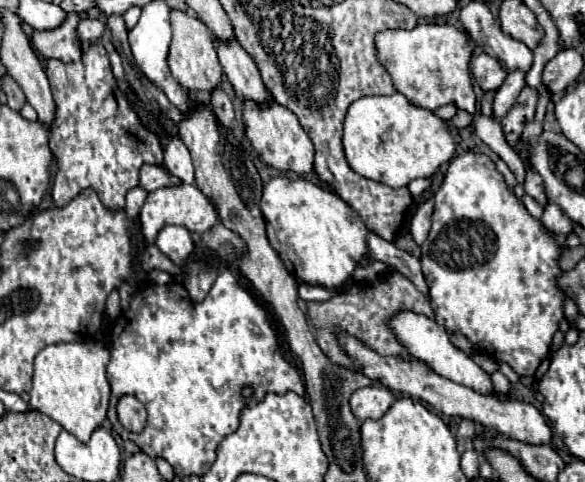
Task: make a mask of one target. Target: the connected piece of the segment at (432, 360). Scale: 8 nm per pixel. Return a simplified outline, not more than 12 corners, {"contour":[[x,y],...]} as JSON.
{"contour":[[399,312],[393,332],[433,372],[481,394],[489,374],[437,322]]}

